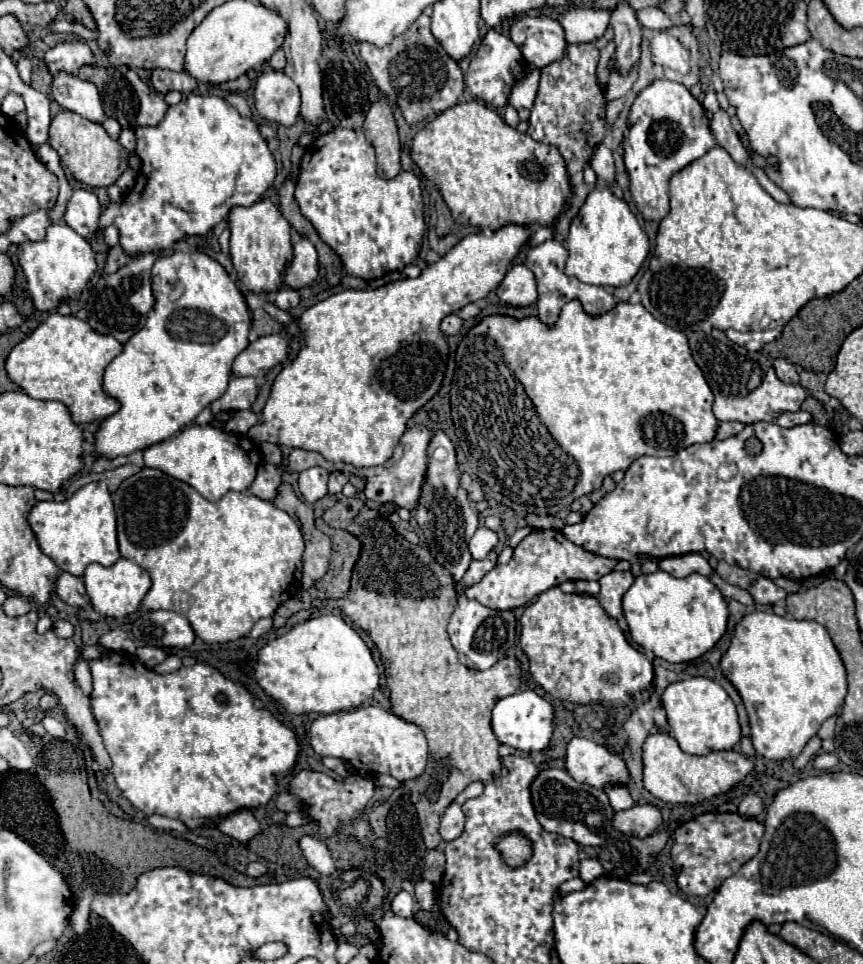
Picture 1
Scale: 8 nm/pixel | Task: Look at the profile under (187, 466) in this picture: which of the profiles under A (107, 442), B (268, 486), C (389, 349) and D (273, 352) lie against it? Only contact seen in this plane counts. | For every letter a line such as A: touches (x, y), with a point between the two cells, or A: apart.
A: touches (168, 438)
B: touches (254, 476)
C: touches (251, 440)
D: apart

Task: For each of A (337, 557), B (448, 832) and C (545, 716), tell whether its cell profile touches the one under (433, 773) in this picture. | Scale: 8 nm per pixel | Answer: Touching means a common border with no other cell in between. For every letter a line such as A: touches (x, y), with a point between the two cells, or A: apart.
A: touches (357, 559)
B: touches (440, 821)
C: touches (491, 713)

